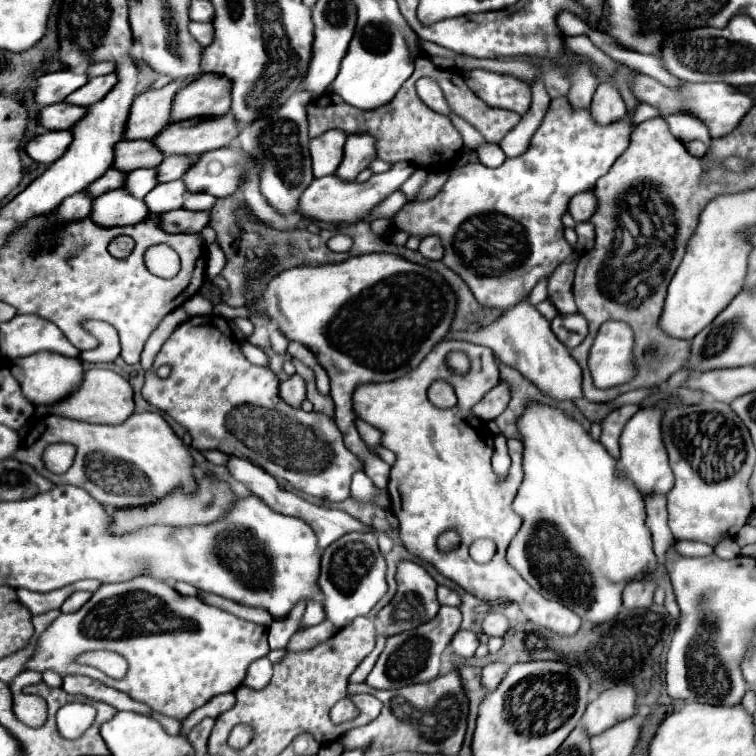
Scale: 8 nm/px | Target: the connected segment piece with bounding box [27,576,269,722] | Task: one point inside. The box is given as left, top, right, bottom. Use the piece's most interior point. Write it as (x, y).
(181, 652)

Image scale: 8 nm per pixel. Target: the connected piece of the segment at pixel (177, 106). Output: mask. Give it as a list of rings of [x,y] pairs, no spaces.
[[[203,74],[199,80],[181,88],[173,100],[173,122],[187,118],[207,118],[207,116],[223,116],[231,108],[231,82],[223,76]]]

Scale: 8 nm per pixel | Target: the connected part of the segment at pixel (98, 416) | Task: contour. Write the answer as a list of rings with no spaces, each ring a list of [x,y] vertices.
[[[91,368],[85,372],[83,384],[79,386],[79,392],[75,392],[75,396],[67,396],[67,400],[63,400],[63,404],[55,404],[55,408],[35,406],[35,416],[55,414],[55,416],[67,416],[71,420],[89,422],[89,424],[121,424],[127,420],[127,416],[133,414],[133,408],[135,408],[133,388],[125,378],[121,378],[113,370]]]

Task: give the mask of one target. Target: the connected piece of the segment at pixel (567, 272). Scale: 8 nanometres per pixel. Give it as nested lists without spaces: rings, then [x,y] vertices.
[[[571,254],[559,268],[549,276],[549,300],[555,304],[555,308],[561,314],[573,314],[577,312],[575,300],[573,300],[573,274],[577,268],[577,254]]]

